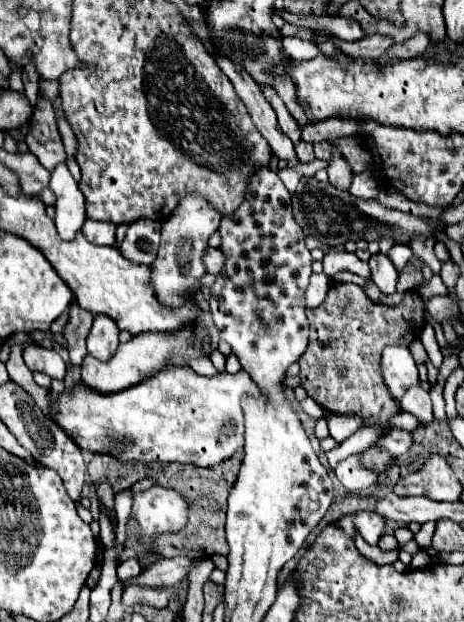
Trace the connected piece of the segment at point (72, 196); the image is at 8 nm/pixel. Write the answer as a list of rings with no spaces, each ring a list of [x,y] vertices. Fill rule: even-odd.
[[[65,162],[57,164],[51,172],[49,188],[57,196],[55,202],[55,226],[63,240],[73,240],[75,232],[81,230],[85,222],[85,198],[73,180]]]

